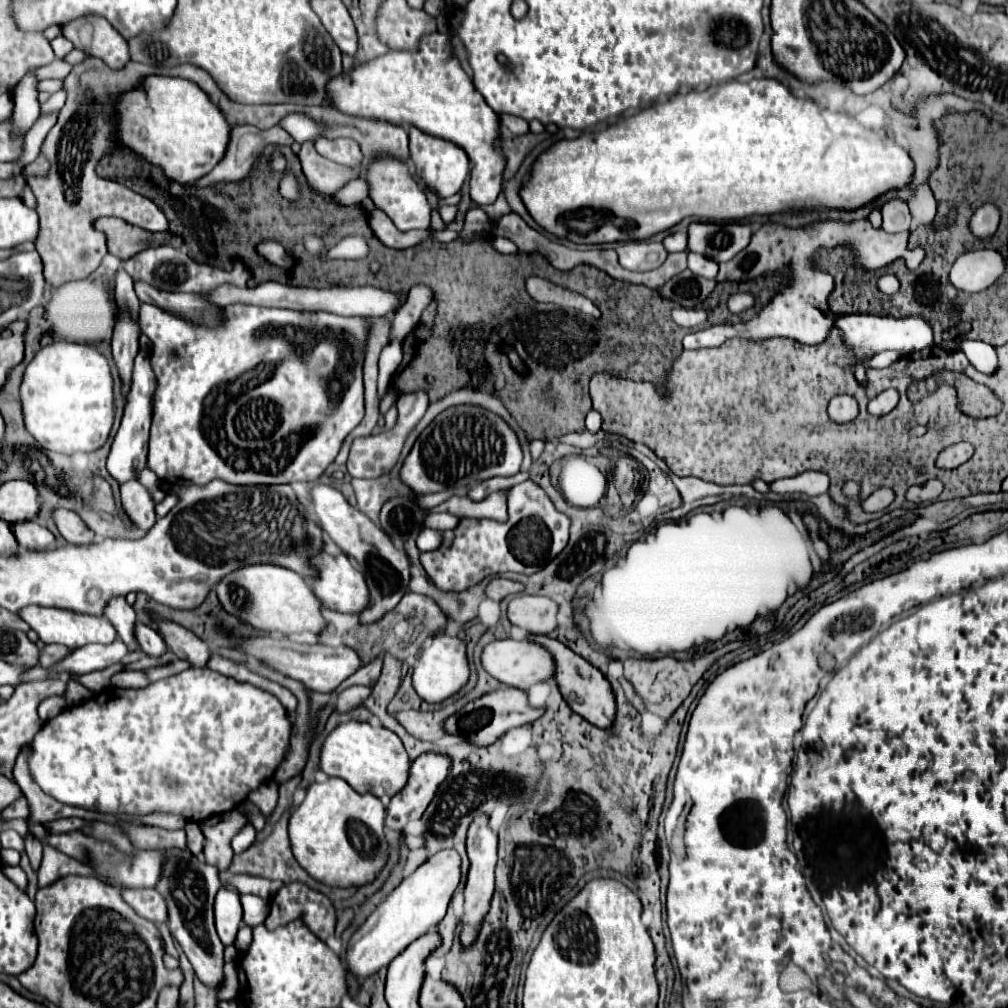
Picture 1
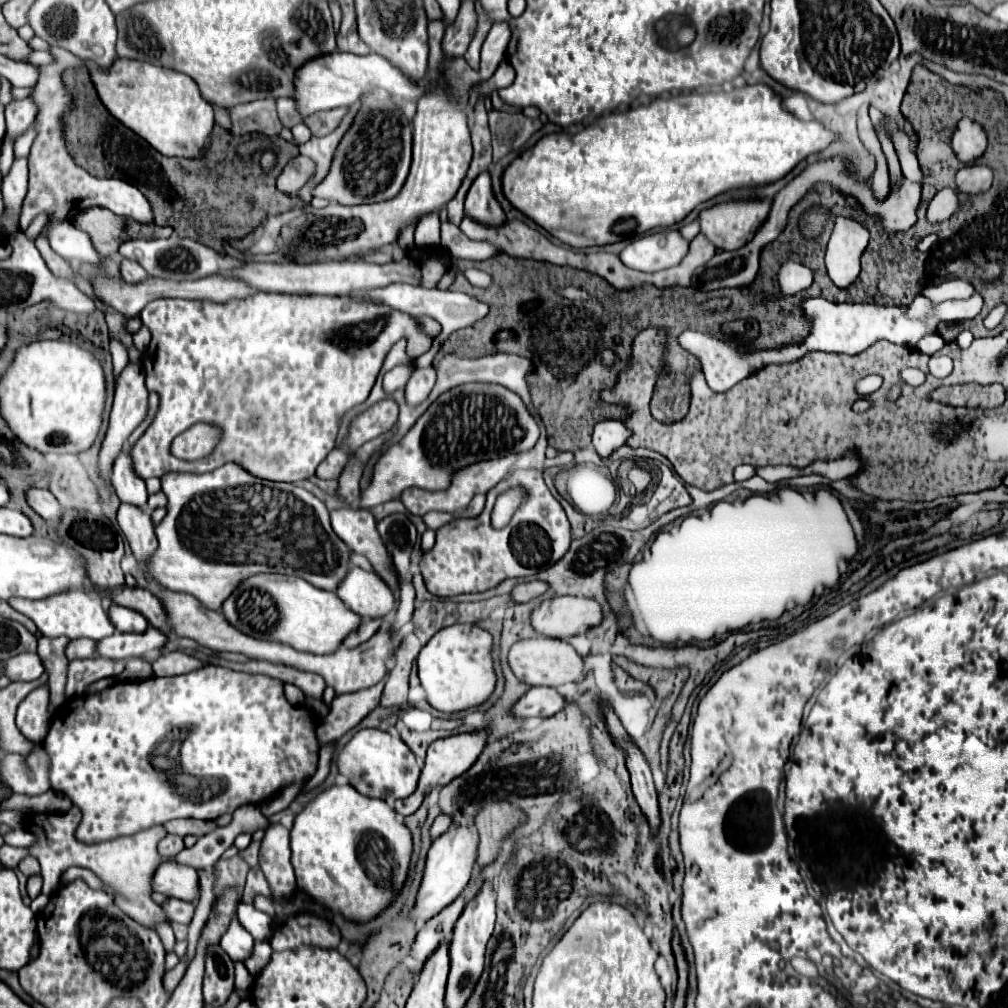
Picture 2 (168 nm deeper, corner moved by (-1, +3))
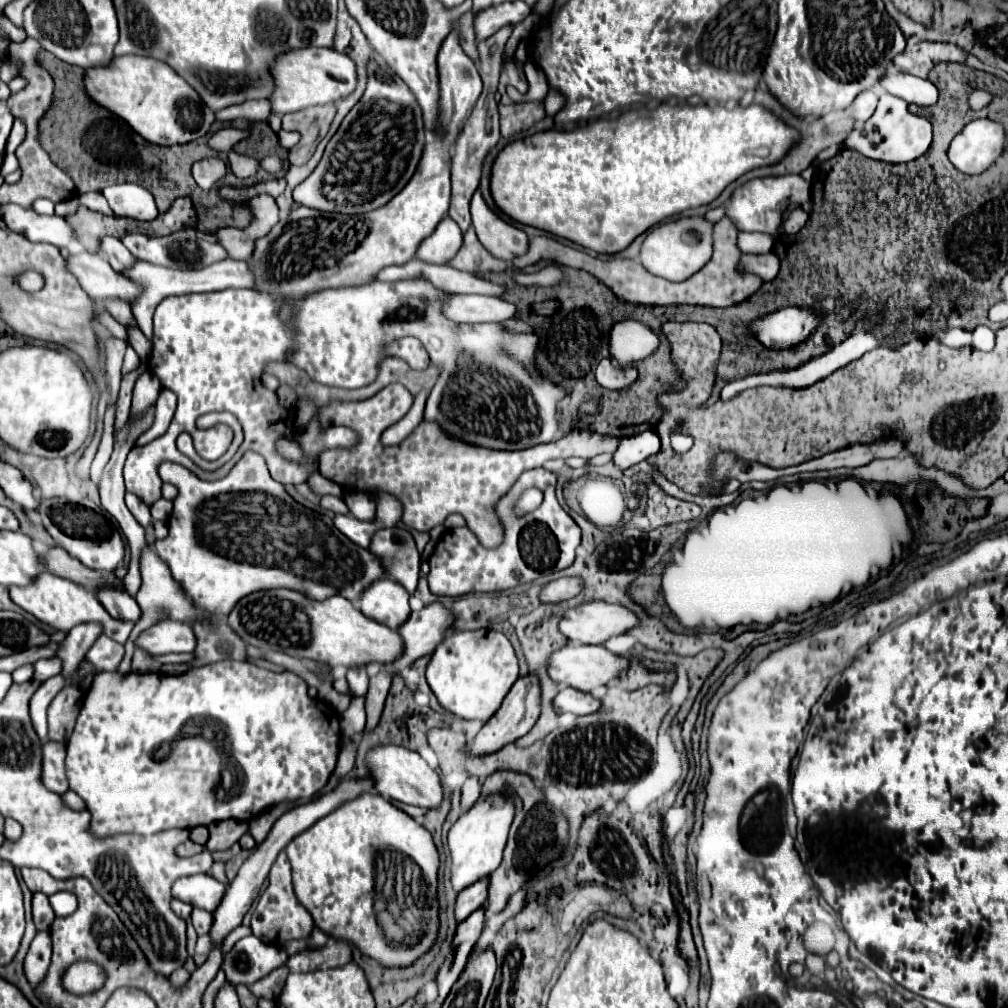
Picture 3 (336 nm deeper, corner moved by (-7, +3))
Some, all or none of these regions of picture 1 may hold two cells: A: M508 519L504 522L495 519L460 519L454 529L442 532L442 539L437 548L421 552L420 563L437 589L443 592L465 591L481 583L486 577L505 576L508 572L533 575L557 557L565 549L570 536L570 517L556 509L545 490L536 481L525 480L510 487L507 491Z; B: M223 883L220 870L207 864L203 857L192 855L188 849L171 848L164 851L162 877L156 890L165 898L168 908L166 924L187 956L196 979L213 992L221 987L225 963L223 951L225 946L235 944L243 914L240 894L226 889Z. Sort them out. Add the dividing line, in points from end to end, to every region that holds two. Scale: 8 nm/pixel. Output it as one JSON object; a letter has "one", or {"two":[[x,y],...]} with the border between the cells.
{"A":"one","B":{"two":[[222,884],[213,900],[213,921],[217,936],[224,946]]}}

